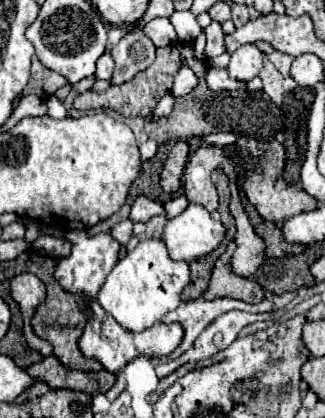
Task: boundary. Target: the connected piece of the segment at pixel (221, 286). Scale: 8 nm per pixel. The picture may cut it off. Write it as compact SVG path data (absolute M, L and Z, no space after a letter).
M230 243L228 249L214 263L214 269L212 269L212 275L210 275L210 285L208 285L208 289L202 297L206 301L218 299L218 297L232 297L232 299L240 299L240 301L246 301L246 303L262 301L264 291L254 279L238 277L238 275L232 273L232 267L230 267L232 251L234 251L234 245Z

